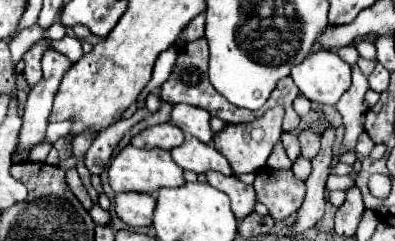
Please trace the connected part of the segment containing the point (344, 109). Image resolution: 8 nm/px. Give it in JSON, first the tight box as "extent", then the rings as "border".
{"extent":[337,64,367,152],"border":[[[353,64],[353,84],[351,88],[341,96],[337,102],[337,110],[343,116],[343,126],[345,126],[345,138],[343,144],[355,152],[355,144],[359,134],[363,134],[363,122],[365,122],[365,112],[367,108],[363,106],[363,96],[367,92],[367,78],[361,74],[359,66]]]}

